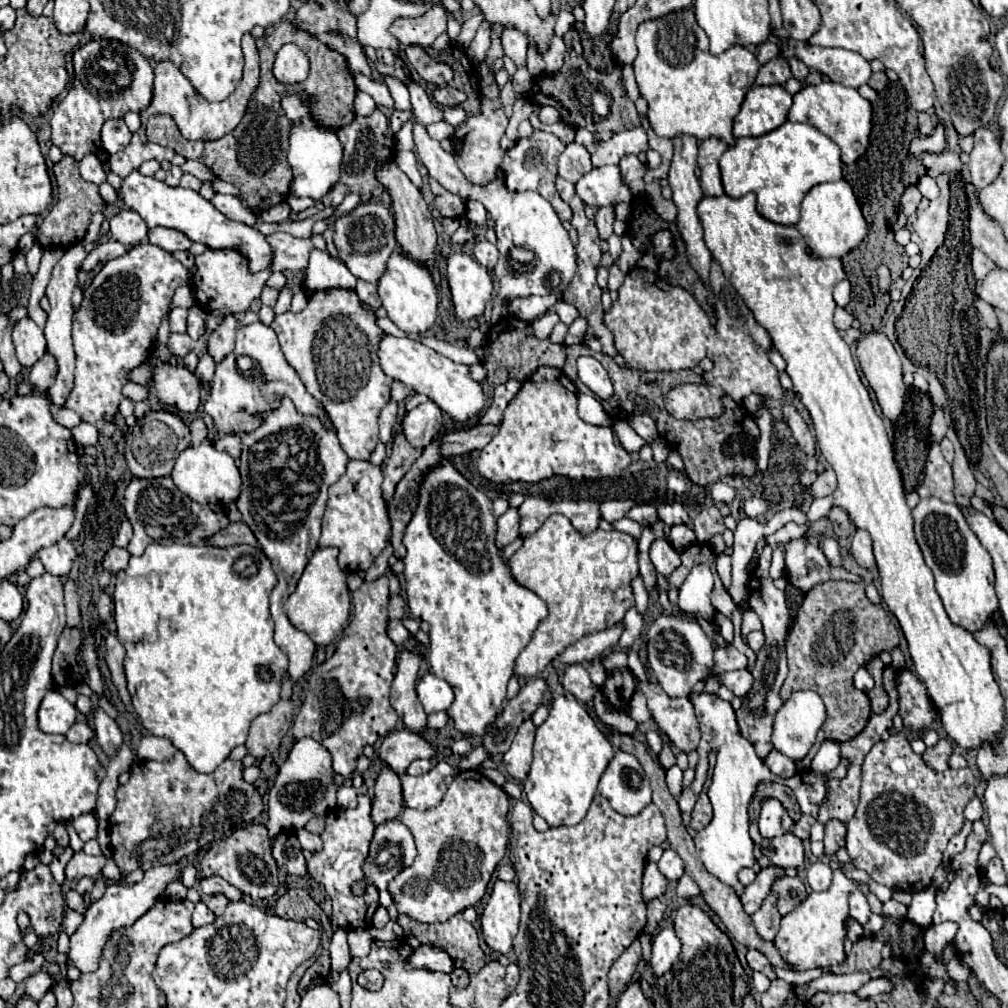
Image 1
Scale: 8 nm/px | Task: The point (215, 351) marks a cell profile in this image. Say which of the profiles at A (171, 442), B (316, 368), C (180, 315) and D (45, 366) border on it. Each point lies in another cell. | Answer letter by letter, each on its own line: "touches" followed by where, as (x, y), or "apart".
A: apart
B: apart
C: apart
D: apart

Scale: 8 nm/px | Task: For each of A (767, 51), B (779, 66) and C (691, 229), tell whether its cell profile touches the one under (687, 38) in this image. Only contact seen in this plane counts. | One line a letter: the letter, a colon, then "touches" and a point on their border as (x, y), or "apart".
A: touches (757, 60)
B: touches (757, 73)
C: touches (688, 134)

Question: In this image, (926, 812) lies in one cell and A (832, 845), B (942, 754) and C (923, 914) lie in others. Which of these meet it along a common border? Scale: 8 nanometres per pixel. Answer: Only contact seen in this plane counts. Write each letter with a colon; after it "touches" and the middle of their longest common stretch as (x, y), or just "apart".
A: touches (845, 835)
B: touches (932, 767)
C: touches (922, 889)

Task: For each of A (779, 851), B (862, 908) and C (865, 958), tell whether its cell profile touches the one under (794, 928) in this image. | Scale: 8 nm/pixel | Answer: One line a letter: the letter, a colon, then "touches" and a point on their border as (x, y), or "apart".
A: apart
B: touches (848, 901)
C: touches (838, 964)

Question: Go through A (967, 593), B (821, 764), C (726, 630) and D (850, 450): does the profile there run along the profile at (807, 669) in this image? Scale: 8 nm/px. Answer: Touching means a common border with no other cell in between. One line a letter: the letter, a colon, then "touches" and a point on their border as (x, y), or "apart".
A: apart
B: touches (818, 747)
C: apart
D: touches (886, 607)

